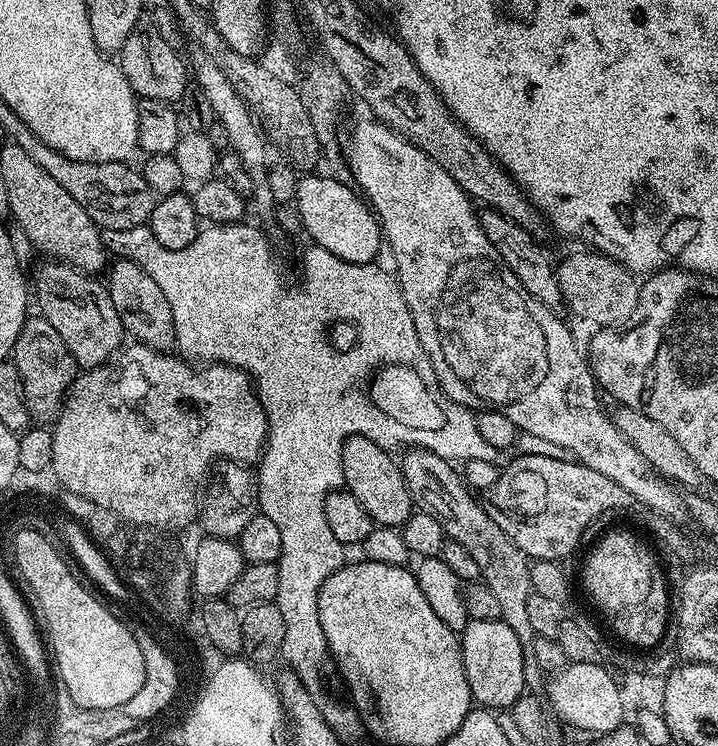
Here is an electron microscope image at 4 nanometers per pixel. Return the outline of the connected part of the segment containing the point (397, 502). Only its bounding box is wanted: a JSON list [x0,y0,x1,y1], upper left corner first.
[342,436,414,529]

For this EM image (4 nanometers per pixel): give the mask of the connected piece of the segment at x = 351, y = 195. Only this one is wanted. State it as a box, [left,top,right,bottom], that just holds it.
[294,174,382,263]

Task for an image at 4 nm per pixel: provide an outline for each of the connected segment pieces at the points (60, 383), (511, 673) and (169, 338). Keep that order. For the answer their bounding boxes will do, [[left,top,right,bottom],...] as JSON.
[[10,314,78,425],[459,619,526,710],[107,258,176,352]]

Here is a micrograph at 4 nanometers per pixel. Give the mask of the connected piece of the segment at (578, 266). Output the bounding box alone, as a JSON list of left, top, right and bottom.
[555,250,641,328]

